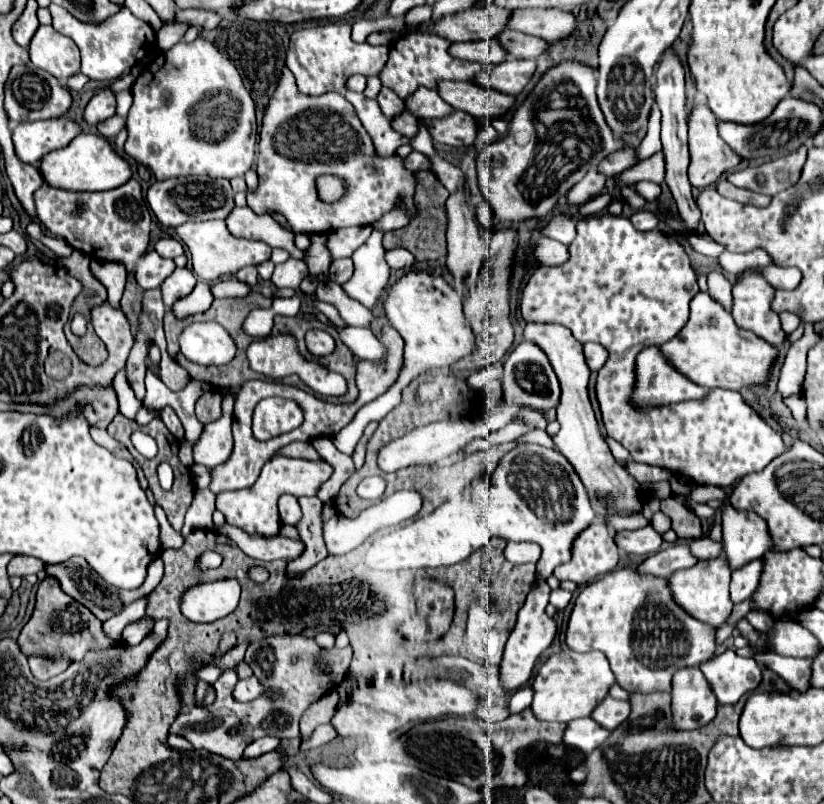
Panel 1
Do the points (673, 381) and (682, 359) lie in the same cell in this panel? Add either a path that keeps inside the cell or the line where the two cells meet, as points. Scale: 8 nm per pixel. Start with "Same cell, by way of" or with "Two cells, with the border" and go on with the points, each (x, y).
Two cells, with the border (659, 346), (663, 357), (678, 372), (683, 373), (685, 377), (688, 377), (688, 380), (699, 384), (709, 391)

